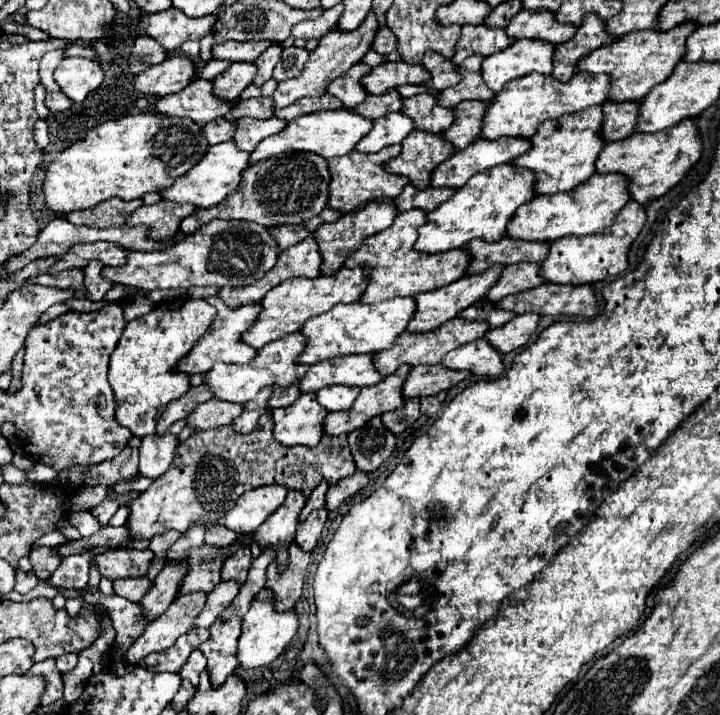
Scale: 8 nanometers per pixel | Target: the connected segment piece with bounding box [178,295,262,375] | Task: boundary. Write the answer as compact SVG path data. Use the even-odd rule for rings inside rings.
M218 295L214 297L206 297L206 301L210 305L214 305L218 309L218 315L214 319L214 323L210 325L206 337L202 337L192 349L190 353L178 363L178 369L184 371L184 373L204 373L208 369L212 369L214 363L218 361L224 361L224 363L248 363L252 361L252 357L256 357L258 349L252 349L248 343L242 341L242 335L254 325L254 321L258 319L258 315L262 313L262 305L260 303L250 303L250 305L240 305L236 309L224 305L224 301L220 301Z

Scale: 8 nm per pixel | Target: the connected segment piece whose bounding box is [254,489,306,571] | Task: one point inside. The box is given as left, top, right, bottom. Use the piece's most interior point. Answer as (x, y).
(278, 532)

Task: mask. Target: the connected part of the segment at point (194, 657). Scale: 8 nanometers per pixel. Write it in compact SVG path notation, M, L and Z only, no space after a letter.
M198 649L192 651L192 655L188 657L188 661L184 663L184 667L180 669L182 679L188 679L192 685L198 685L198 675L206 669L206 661L204 661L204 653L200 653Z

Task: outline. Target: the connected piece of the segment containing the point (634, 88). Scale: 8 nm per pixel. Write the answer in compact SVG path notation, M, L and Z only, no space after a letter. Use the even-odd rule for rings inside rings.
M686 21L670 31L644 29L644 33L628 33L584 57L584 61L580 61L580 71L612 75L610 101L640 101L652 87L664 83L672 75L672 69L684 59L686 39L696 27L696 21Z

